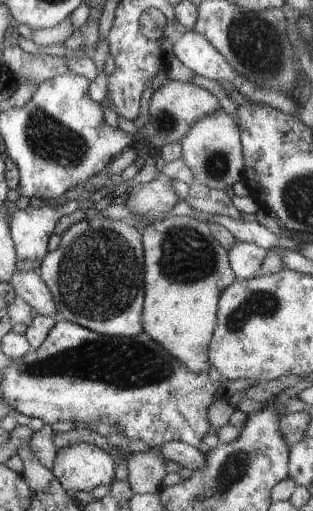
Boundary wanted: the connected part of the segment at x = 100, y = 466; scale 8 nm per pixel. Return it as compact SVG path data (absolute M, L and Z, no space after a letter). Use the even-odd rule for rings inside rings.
M83 442L58 449L51 472L64 490L77 495L113 483L116 462L107 451Z

